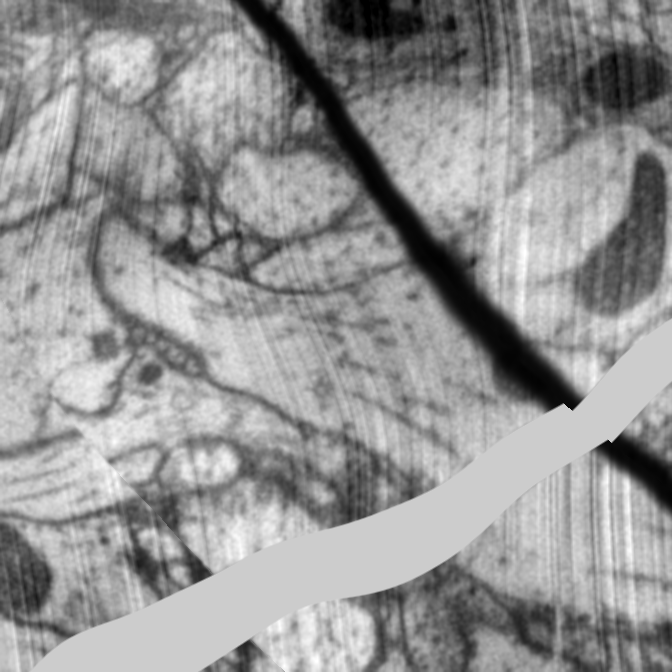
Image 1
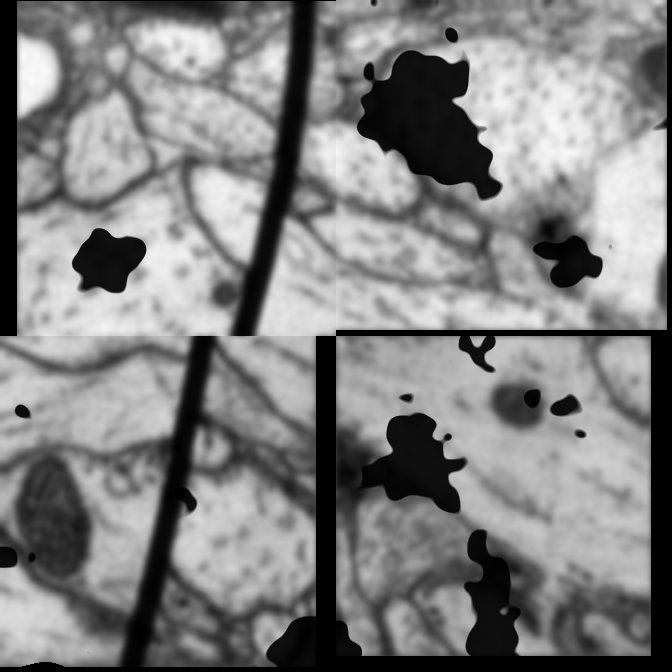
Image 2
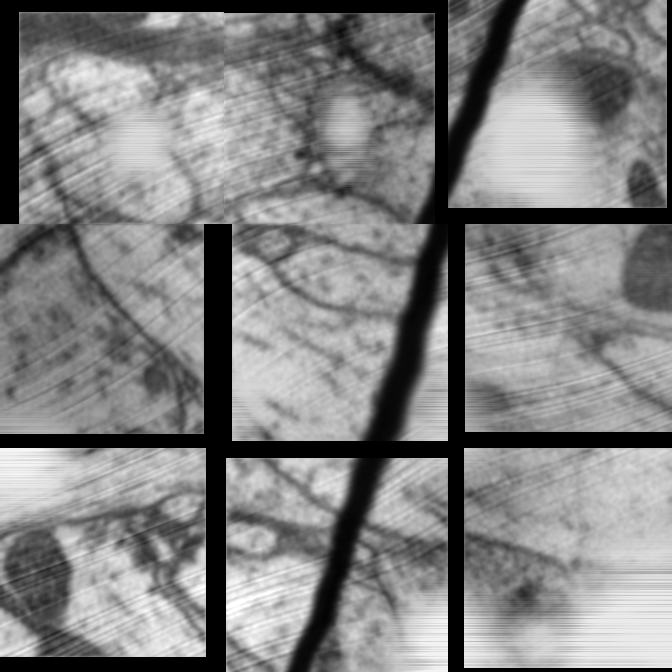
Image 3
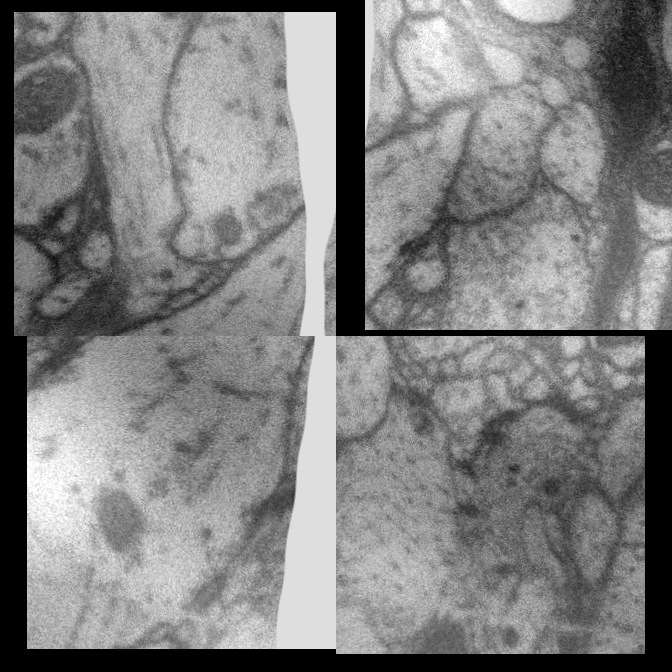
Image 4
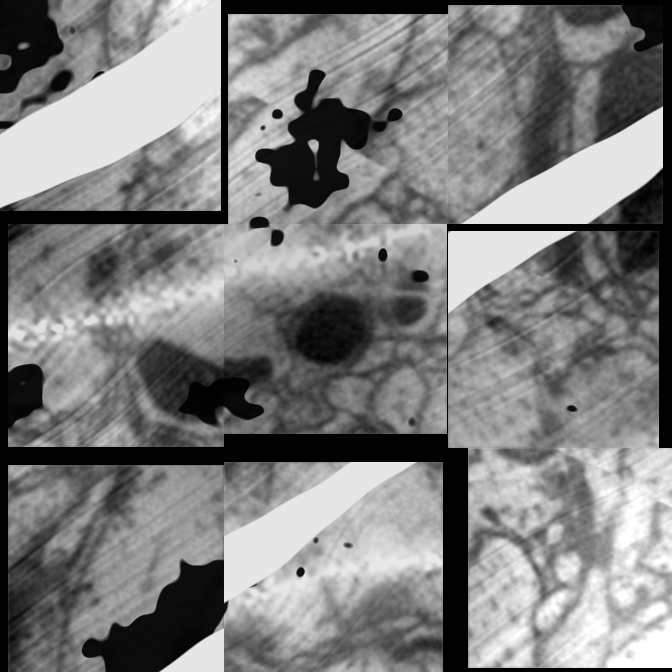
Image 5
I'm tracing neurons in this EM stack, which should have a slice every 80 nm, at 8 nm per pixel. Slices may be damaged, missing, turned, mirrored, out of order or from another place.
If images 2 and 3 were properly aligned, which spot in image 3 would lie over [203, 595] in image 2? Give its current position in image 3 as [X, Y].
[256, 645]

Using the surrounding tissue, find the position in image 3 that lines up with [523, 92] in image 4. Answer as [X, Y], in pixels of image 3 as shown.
[37, 140]

